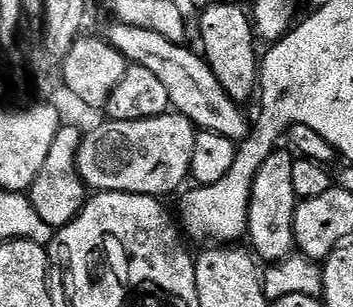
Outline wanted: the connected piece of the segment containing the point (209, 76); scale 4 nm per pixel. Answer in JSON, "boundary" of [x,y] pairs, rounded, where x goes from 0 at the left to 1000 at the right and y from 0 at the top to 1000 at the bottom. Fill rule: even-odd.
{"boundary":[[[317,75],[303,127],[365,208],[405,215],[405,228],[428,228],[462,280],[473,280],[482,342],[499,375],[524,378],[547,401],[547,414],[575,430],[632,436],[632,450],[654,450],[680,463],[705,436],[711,391],[691,378],[686,342],[666,336],[620,280],[620,254],[592,221],[578,179],[552,173],[524,143],[487,143],[462,111],[439,111],[439,98],[405,98],[394,85]]]}

